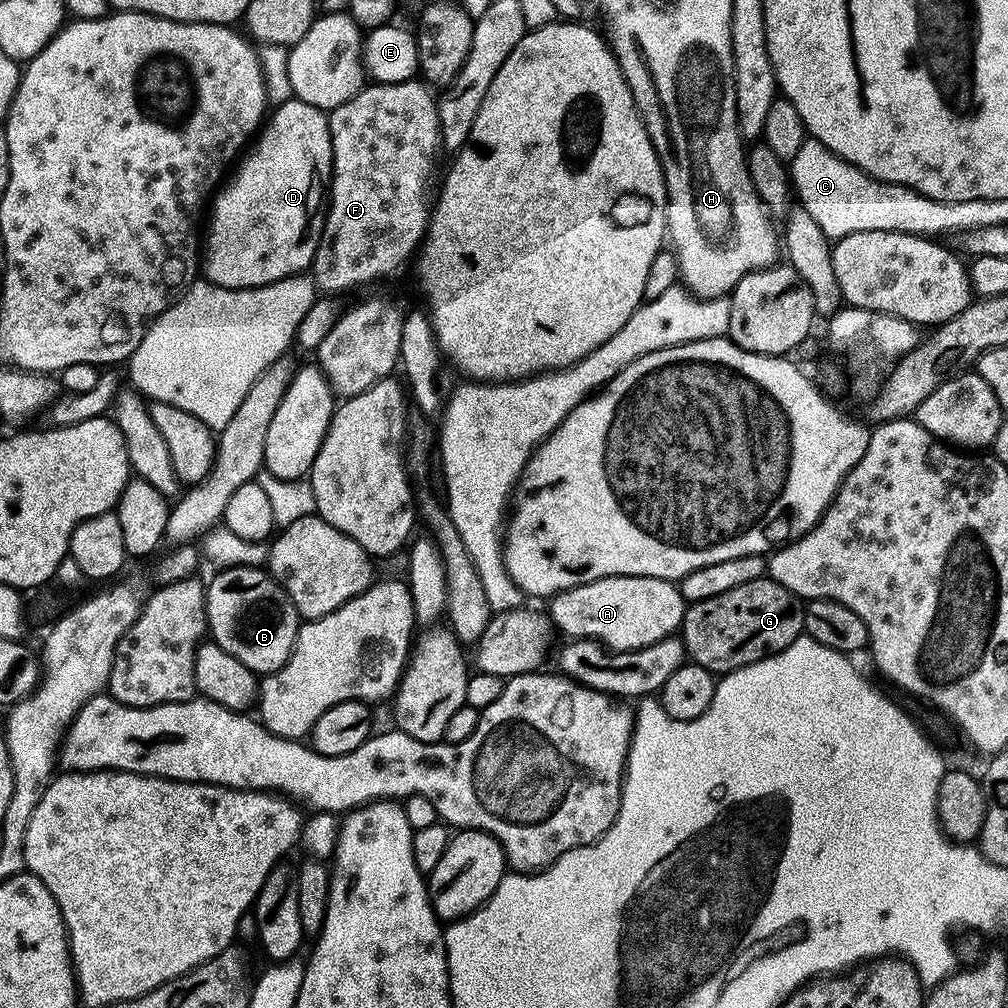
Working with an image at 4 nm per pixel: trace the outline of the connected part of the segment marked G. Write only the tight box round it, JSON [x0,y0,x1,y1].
[682,578,805,674]

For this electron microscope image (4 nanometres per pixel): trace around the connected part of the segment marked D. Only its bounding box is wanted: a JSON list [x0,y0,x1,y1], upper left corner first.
[202,98,332,288]

